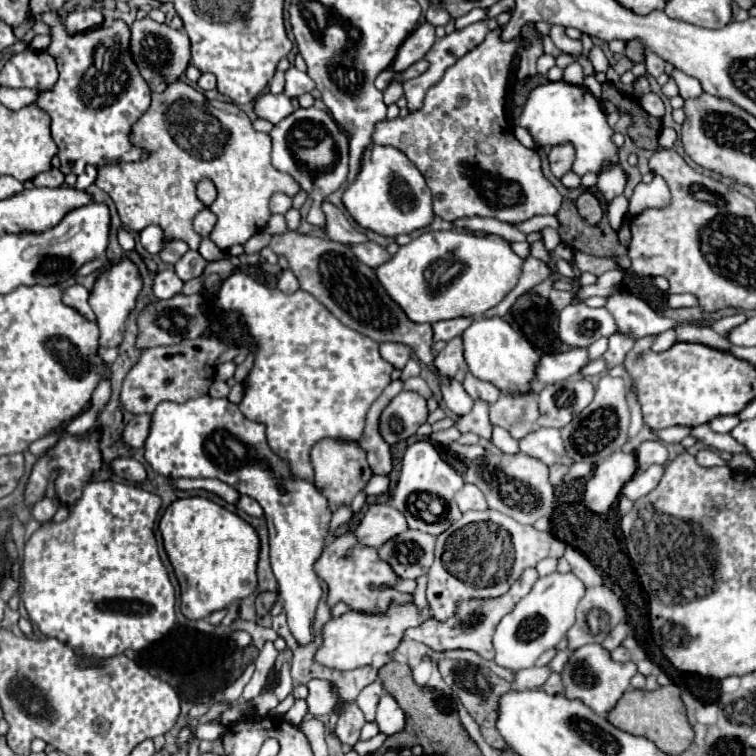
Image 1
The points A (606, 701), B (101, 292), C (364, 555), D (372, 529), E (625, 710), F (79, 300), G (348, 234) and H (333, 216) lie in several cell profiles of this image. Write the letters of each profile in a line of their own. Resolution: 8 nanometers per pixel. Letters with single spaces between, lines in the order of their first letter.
A
B
C
D
E
F
G H

